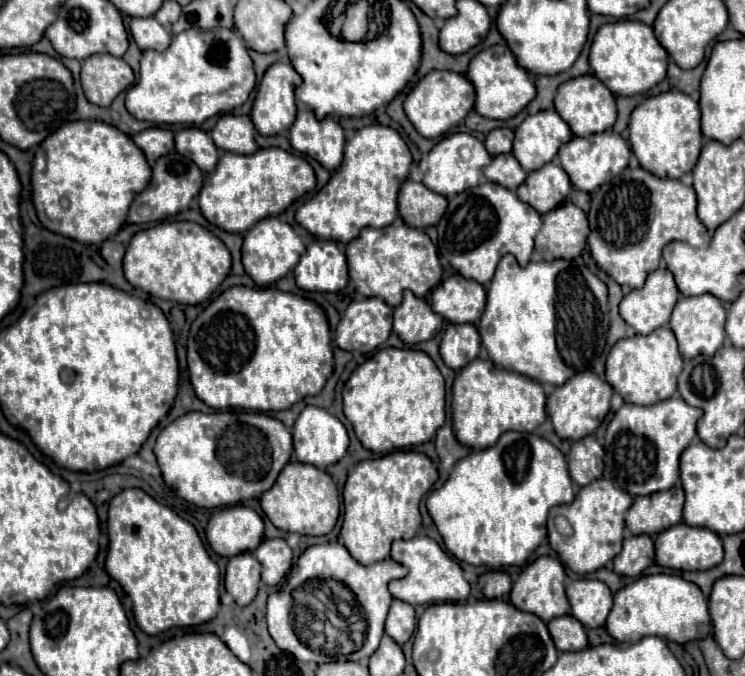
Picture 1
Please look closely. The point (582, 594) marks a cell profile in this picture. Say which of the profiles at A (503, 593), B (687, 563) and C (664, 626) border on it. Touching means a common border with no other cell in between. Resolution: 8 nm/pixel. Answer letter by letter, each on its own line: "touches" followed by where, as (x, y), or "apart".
A: apart
B: apart
C: touches (609, 610)

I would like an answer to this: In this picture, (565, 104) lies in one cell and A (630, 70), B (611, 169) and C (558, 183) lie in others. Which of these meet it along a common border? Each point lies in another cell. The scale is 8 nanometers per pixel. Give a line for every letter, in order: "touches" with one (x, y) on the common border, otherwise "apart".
A: touches (602, 83)
B: touches (593, 133)
C: apart

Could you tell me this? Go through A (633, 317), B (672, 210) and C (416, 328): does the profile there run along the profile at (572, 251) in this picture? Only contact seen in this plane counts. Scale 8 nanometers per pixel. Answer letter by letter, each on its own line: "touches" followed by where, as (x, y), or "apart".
A: apart
B: touches (589, 229)
C: apart

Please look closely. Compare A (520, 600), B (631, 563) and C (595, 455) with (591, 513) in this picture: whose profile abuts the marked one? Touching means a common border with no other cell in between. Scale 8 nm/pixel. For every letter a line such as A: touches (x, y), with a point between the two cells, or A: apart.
A: touches (561, 562)
B: touches (621, 548)
C: touches (590, 481)

